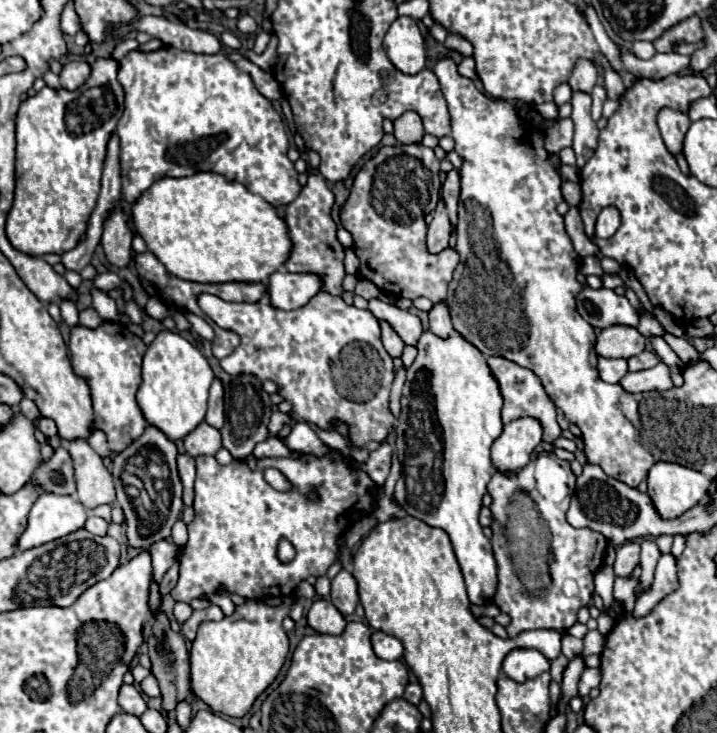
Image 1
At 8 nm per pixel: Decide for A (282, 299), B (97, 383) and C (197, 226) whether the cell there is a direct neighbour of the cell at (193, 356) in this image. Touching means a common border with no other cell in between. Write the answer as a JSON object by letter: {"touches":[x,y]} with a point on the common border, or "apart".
{"A":"apart","B":{"touches":[138,388]},"C":"apart"}

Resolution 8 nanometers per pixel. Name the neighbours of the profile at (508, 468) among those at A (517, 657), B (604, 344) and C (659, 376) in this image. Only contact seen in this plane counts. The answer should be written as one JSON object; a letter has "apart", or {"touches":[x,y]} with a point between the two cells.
{"A":"apart","B":"apart","C":"apart"}

